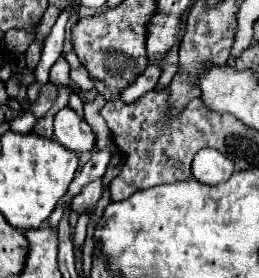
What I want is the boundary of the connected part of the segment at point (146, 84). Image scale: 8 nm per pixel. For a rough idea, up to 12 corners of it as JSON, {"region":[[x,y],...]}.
{"region":[[161,68],[147,70],[119,96],[121,102],[135,102],[155,88]]}

